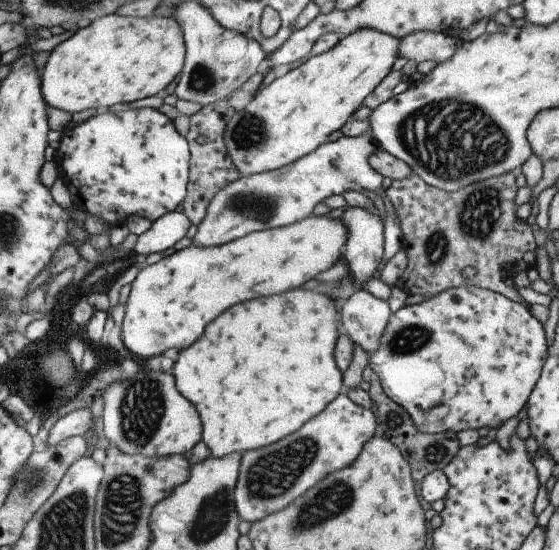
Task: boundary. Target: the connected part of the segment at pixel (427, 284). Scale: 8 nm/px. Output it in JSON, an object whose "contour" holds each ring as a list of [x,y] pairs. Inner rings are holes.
{"contour":[[[511,173],[504,176],[487,178],[480,182],[468,184],[454,192],[446,192],[434,188],[420,180],[419,176],[411,174],[402,180],[394,179],[384,194],[392,204],[400,226],[402,249],[407,258],[407,265],[401,277],[396,282],[406,295],[428,294],[430,296],[452,287],[475,285],[483,289],[496,291],[506,298],[527,304],[513,287],[506,286],[504,280],[510,276],[513,265],[524,256],[524,252],[535,250],[534,238],[530,225],[520,220],[516,214],[517,206],[514,202],[516,184]],[[464,268],[475,268],[475,275],[471,279],[464,278]]]}

